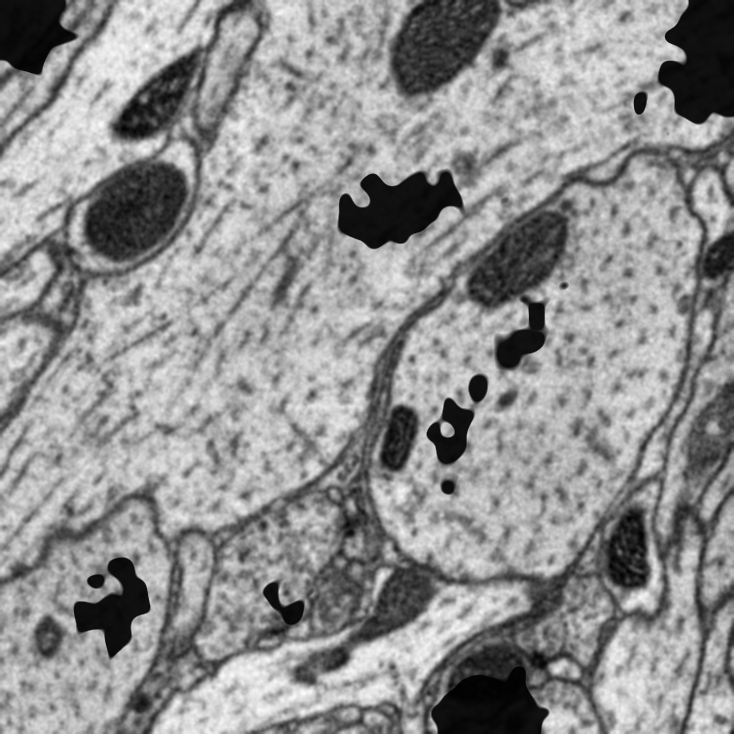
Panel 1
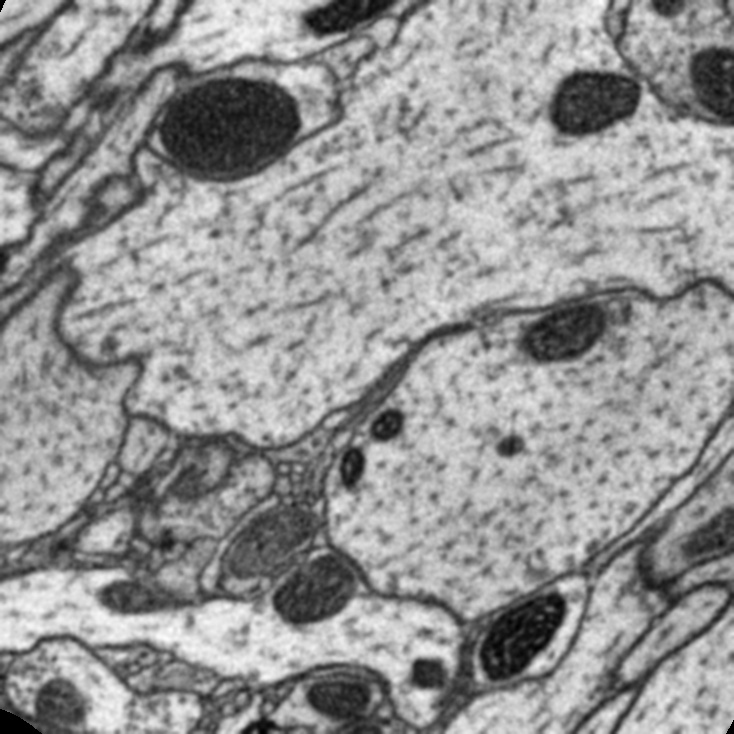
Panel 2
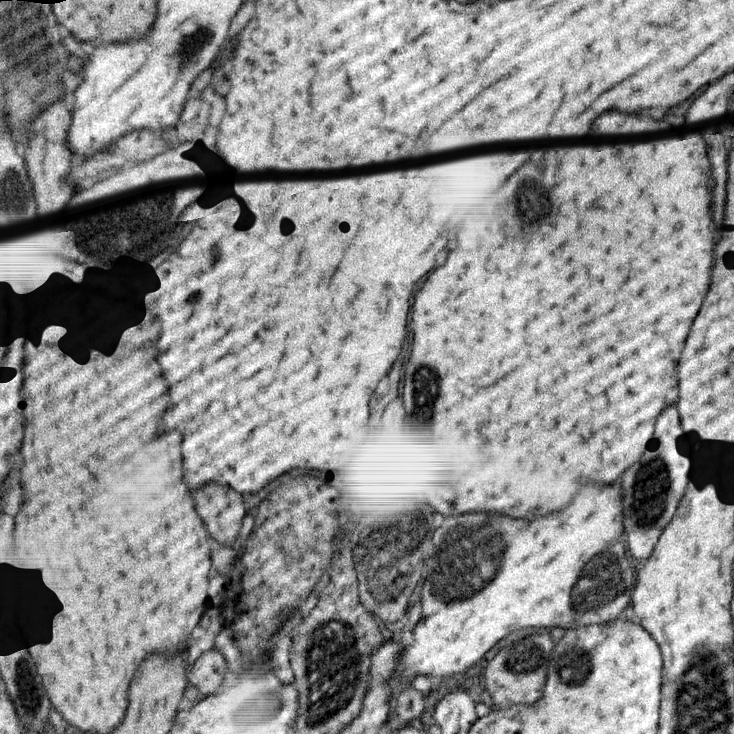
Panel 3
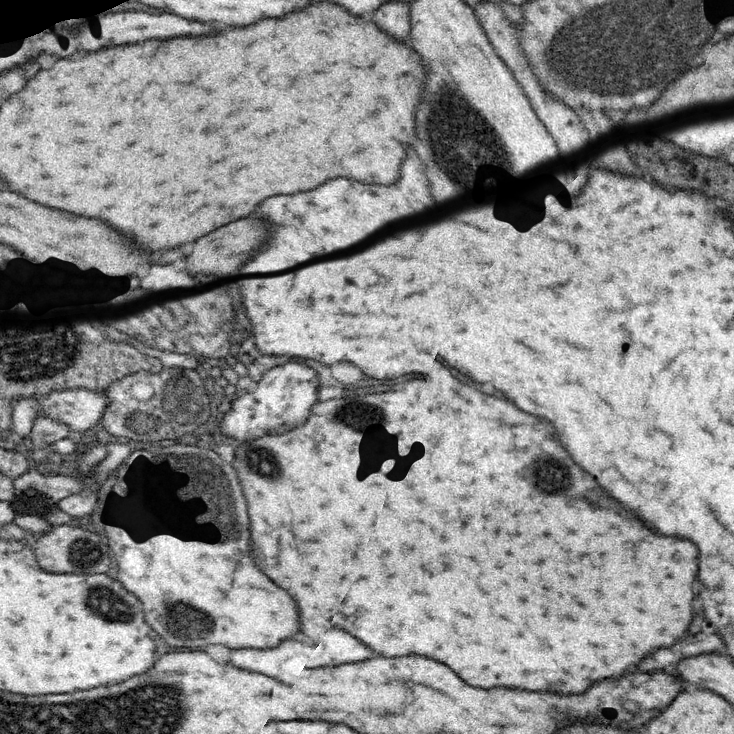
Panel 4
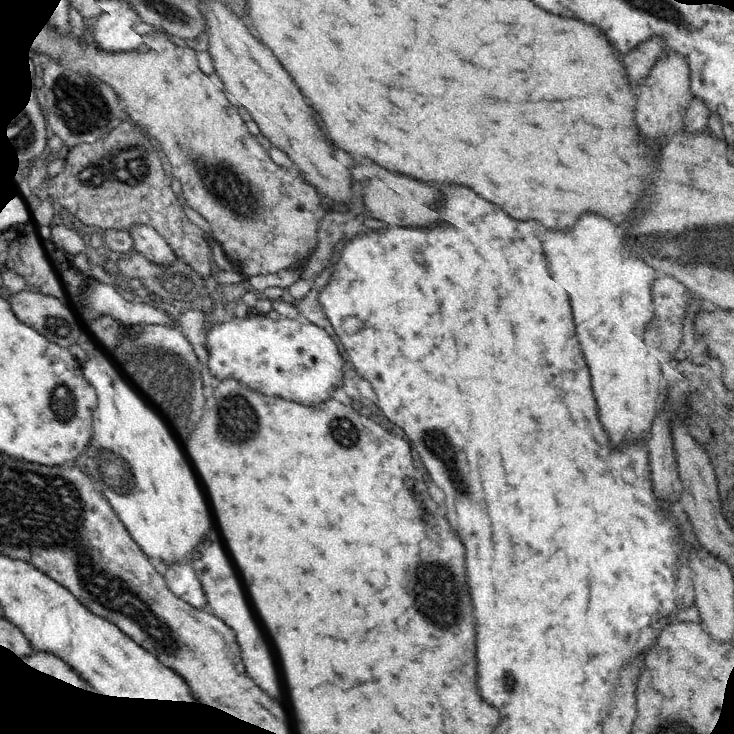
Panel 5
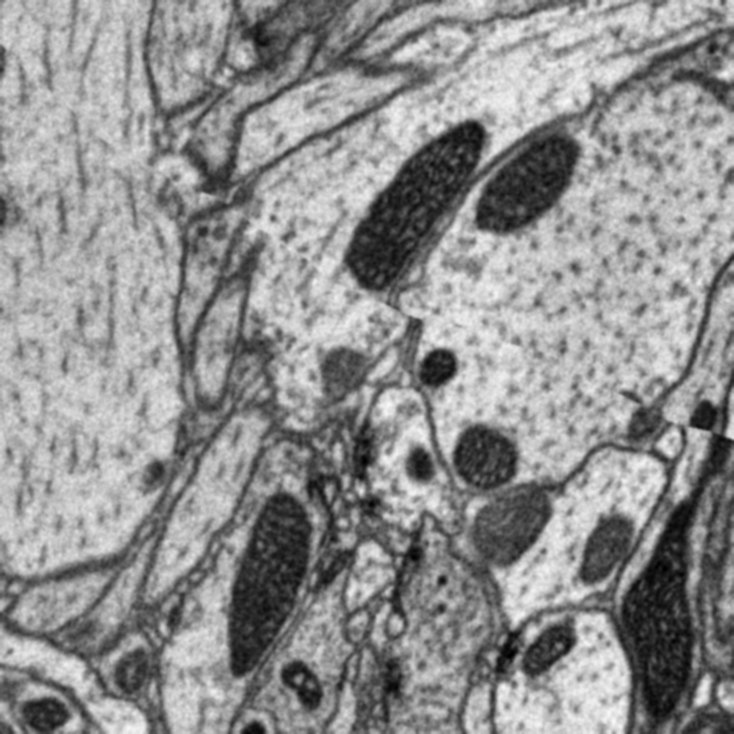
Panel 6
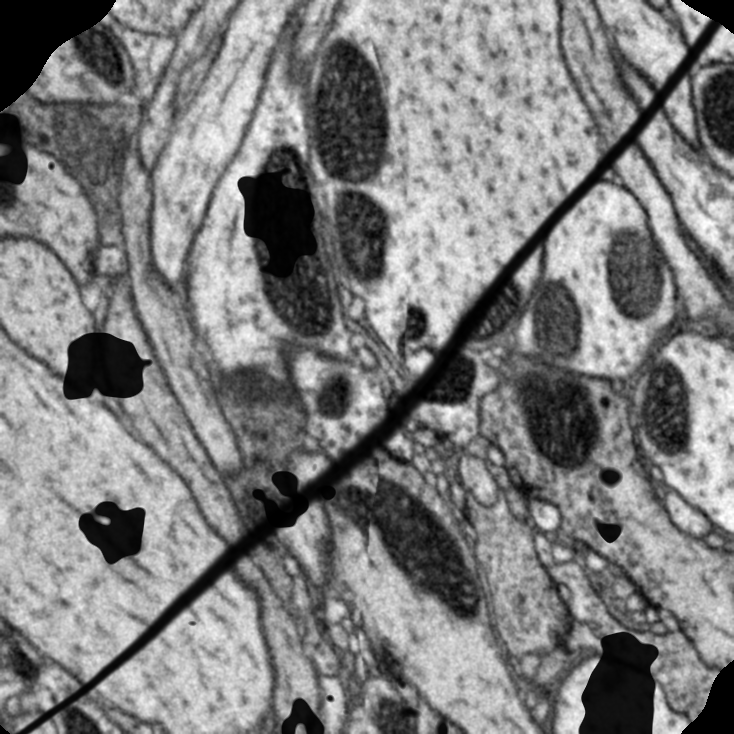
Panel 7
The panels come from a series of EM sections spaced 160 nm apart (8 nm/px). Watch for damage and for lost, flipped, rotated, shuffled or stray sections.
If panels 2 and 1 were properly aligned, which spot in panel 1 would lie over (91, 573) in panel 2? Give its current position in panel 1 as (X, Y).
(208, 672)

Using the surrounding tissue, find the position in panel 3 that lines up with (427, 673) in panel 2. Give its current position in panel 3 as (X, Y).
(590, 587)

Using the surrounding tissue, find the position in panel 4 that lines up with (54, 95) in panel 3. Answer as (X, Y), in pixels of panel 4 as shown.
(609, 55)

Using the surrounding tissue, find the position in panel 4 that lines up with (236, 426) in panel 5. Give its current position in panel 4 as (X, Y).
(289, 483)

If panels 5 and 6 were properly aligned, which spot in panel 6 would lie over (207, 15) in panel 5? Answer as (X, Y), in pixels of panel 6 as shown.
(124, 654)

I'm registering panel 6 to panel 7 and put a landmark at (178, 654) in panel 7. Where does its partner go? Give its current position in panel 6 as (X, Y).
(47, 441)

